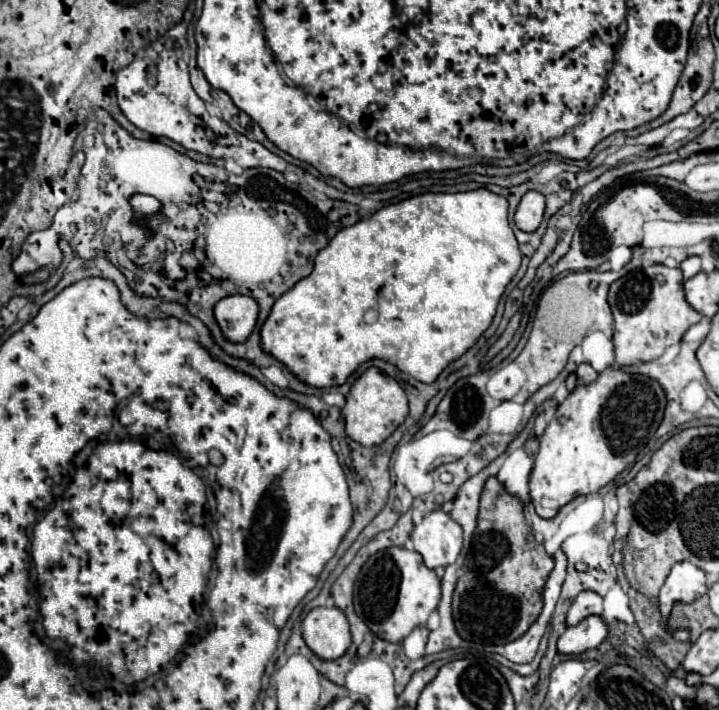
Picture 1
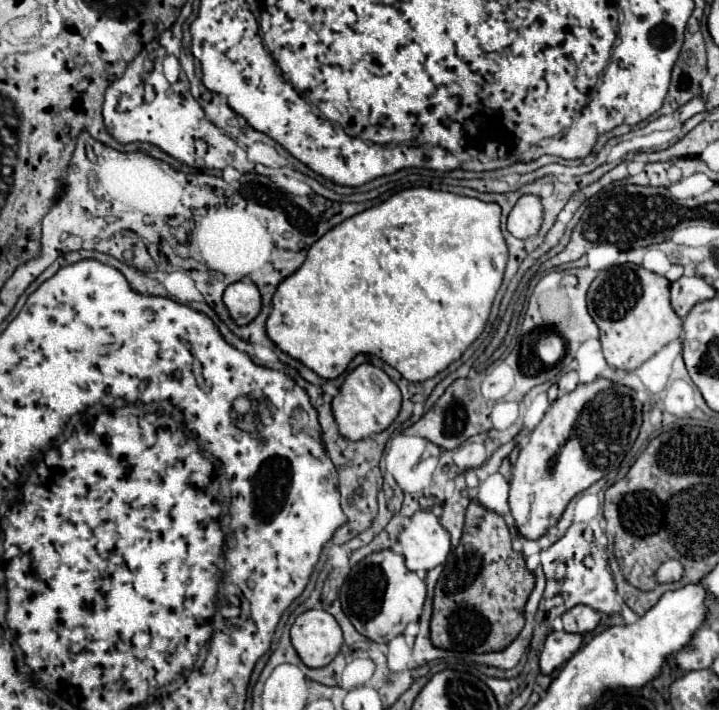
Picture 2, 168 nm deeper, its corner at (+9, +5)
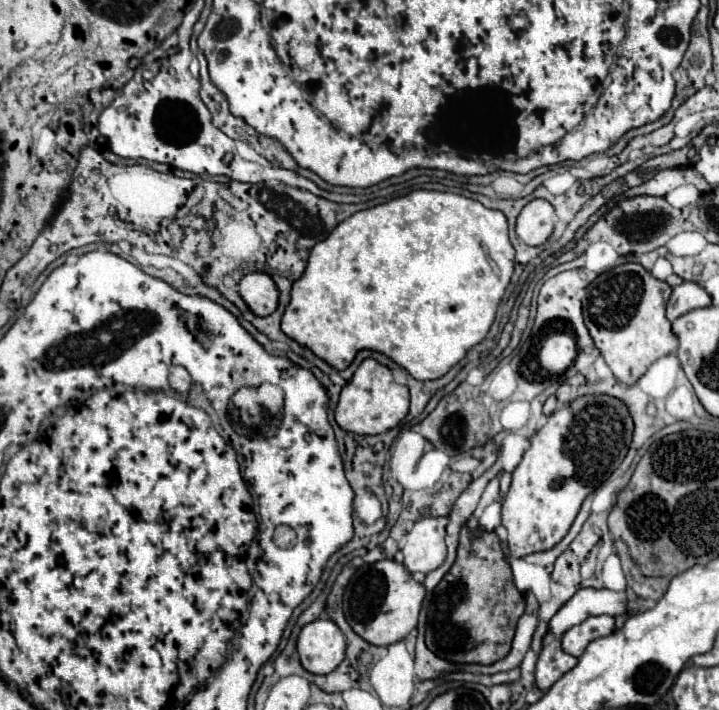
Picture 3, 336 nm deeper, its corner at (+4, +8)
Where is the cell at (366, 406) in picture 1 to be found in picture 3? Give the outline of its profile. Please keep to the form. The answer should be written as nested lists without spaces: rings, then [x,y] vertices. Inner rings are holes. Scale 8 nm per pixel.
[[[364,360],[348,384],[340,392],[340,402],[336,408],[336,422],[340,428],[354,434],[382,434],[394,428],[406,414],[410,406],[408,388],[392,378],[392,372],[378,364],[376,360]]]

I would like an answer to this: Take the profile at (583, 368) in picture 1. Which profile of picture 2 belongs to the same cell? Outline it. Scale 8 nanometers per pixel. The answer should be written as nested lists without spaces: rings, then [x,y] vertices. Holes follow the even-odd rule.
[[[567,371],[561,379],[559,379],[559,393],[563,395],[563,393],[569,393],[569,391],[573,391],[575,387],[577,387],[577,383],[579,383],[579,375],[577,375],[577,371]]]

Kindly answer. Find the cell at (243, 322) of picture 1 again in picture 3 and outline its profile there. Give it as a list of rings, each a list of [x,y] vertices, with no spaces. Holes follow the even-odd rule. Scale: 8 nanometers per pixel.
[[[250,272],[238,284],[240,296],[256,316],[268,316],[278,308],[278,288],[264,272]]]

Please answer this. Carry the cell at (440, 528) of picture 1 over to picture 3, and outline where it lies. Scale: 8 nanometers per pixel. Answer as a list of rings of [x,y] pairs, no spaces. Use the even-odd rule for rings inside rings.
[[[420,518],[404,540],[404,566],[410,574],[428,574],[446,560],[446,530],[438,518]]]

